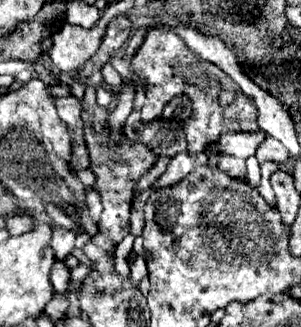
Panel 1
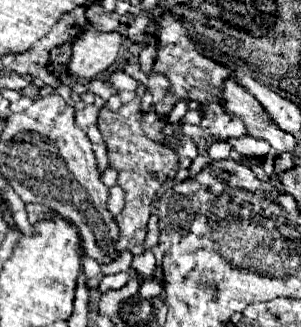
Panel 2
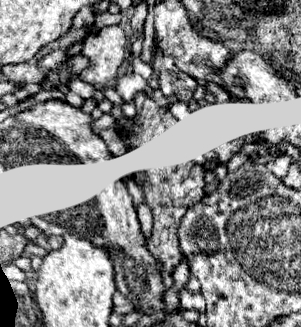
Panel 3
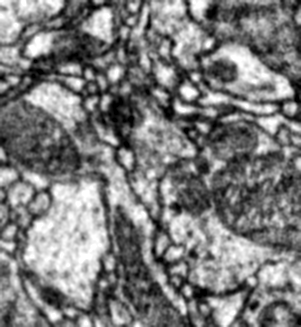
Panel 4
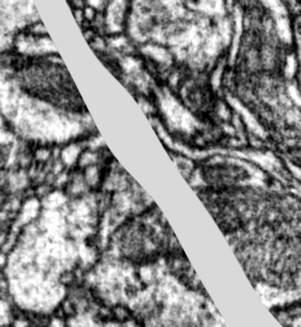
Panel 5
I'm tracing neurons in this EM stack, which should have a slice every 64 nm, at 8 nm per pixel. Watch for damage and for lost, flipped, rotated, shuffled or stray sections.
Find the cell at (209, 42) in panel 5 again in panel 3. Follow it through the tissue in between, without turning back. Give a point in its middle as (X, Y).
(200, 57)

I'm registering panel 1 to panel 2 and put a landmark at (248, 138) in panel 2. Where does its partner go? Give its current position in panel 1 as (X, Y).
(233, 133)

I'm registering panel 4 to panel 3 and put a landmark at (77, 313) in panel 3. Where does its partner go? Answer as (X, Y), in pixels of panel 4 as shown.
(67, 274)

